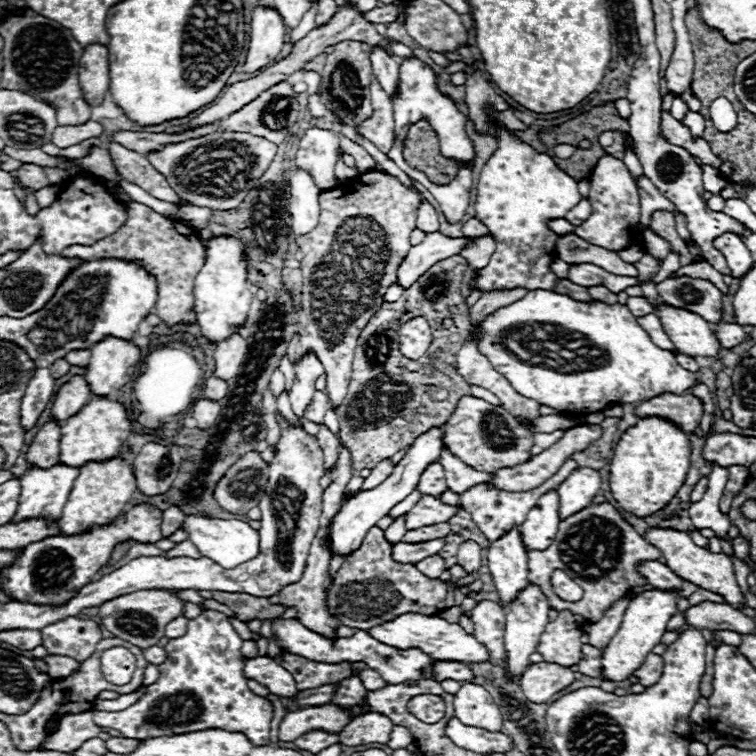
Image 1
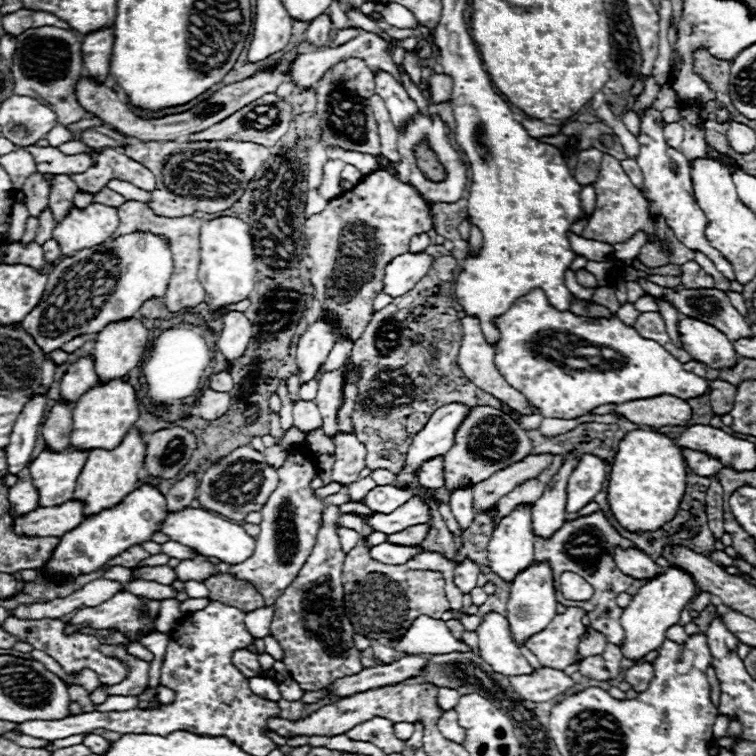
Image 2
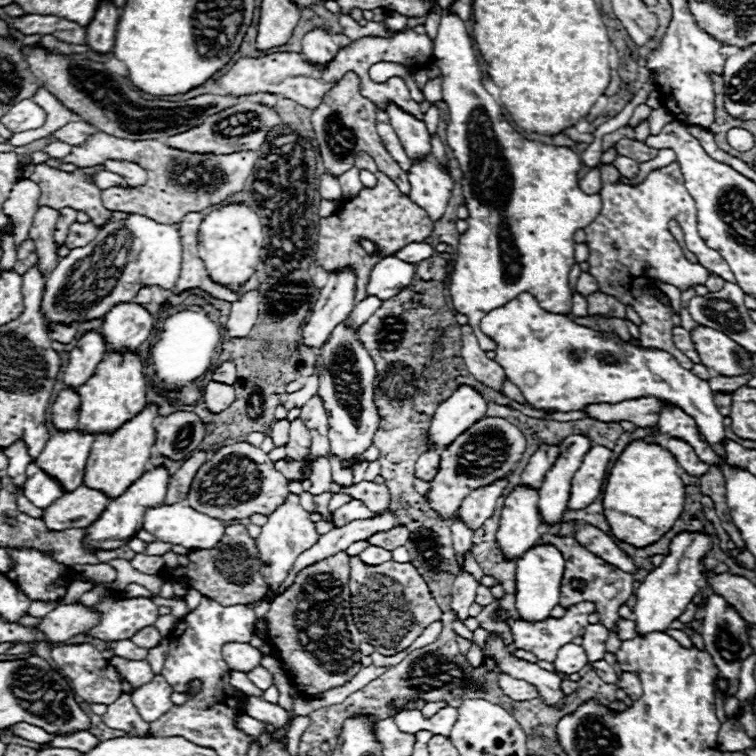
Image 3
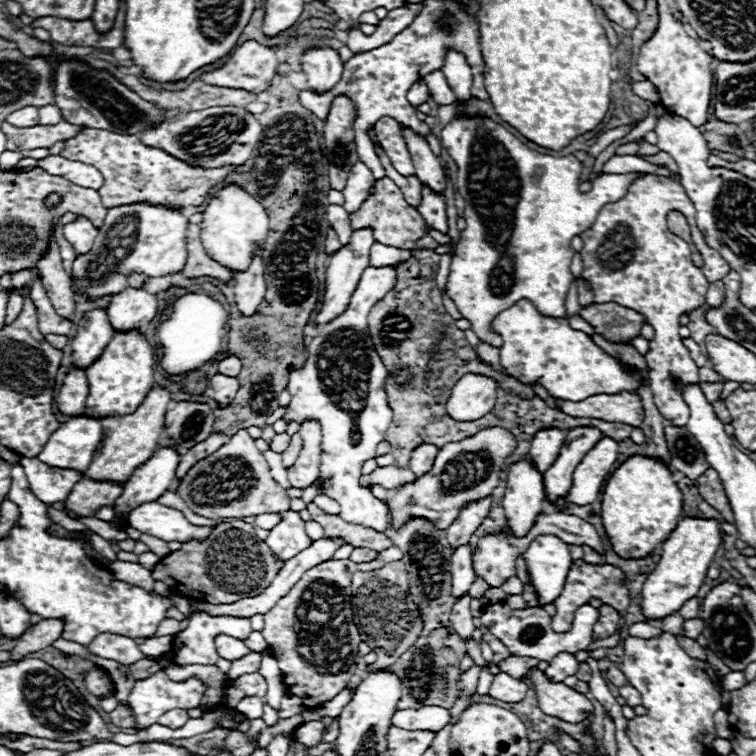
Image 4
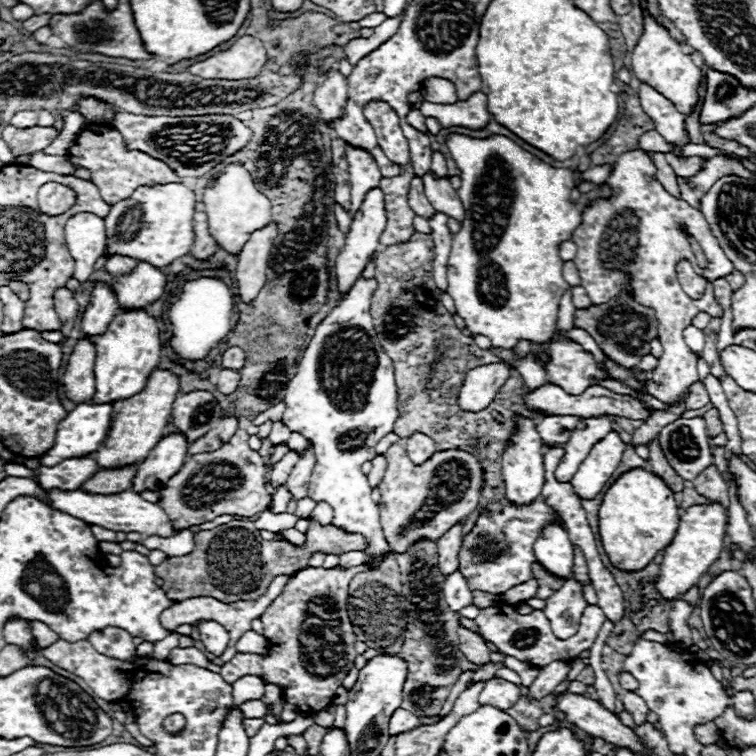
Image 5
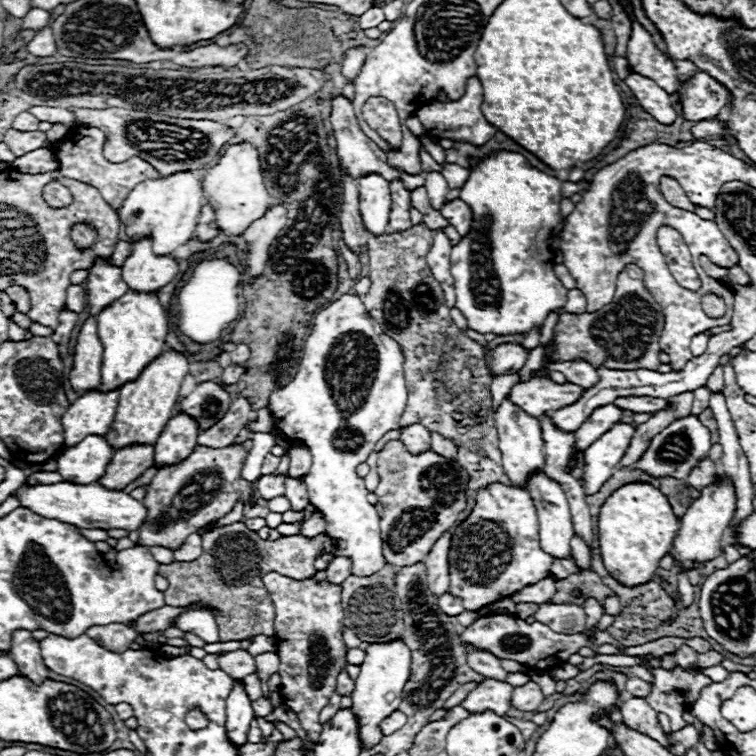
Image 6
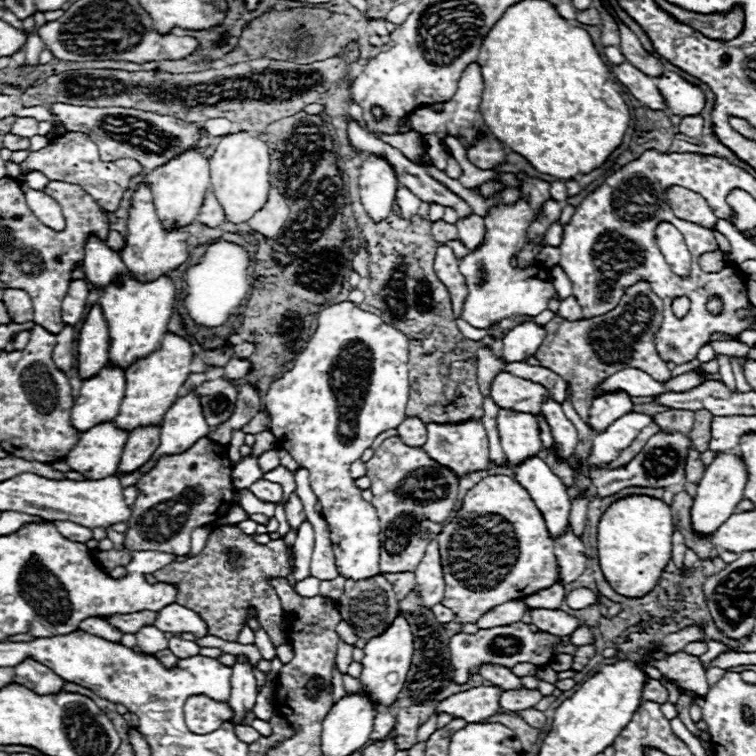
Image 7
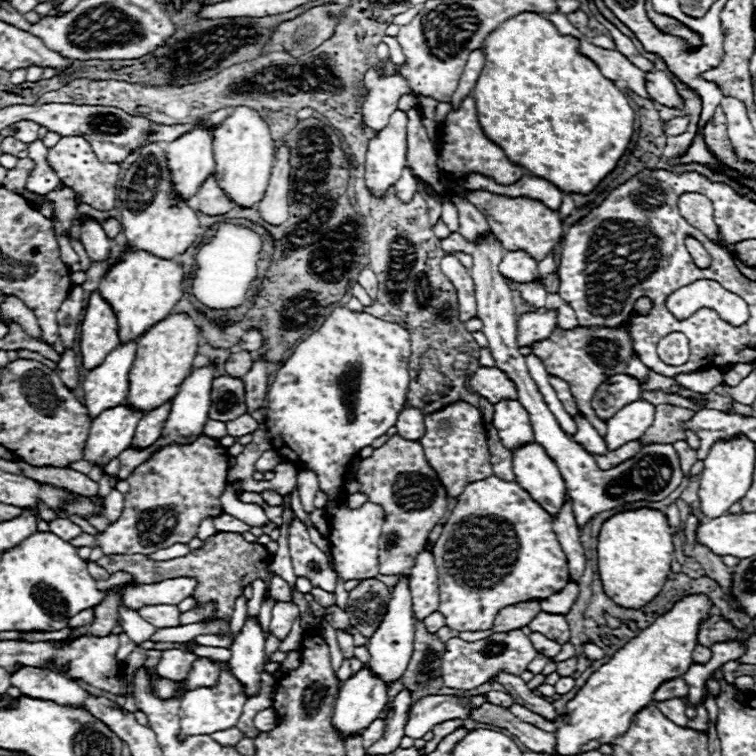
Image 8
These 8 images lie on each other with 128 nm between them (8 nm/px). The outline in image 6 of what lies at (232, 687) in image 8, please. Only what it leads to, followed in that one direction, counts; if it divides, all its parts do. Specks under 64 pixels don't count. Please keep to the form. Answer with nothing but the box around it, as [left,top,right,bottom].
[186,708,208,730]

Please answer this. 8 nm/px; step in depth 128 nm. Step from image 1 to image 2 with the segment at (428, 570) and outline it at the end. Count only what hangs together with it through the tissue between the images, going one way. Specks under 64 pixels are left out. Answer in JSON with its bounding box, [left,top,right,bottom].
[406,552,454,578]

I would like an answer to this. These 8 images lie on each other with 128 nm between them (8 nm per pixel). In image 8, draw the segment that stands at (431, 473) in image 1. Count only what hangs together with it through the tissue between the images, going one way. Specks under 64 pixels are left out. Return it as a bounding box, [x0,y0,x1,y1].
[396,406,424,440]

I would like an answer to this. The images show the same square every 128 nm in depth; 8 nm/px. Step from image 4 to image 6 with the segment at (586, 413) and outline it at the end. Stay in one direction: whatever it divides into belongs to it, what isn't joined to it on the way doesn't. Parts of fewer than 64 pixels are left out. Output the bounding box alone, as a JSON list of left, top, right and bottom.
[508,378,668,416]

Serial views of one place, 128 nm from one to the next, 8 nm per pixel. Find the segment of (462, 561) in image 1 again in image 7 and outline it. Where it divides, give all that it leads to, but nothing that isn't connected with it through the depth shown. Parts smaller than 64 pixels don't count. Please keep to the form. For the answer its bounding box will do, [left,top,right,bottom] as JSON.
[478,666,524,690]

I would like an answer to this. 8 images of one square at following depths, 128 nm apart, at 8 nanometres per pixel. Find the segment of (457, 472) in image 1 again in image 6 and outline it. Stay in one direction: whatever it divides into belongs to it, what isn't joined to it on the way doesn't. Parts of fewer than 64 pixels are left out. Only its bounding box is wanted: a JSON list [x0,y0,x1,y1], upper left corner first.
[438,592,464,616]

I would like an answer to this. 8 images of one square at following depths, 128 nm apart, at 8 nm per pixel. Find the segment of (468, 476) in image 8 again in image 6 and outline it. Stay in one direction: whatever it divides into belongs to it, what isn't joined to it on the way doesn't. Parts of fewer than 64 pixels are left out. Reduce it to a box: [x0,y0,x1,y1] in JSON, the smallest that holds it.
[430,432,458,460]

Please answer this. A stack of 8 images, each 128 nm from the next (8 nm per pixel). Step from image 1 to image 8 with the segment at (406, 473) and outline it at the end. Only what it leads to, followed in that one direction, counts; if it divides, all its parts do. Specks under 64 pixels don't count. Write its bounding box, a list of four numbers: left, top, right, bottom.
[518,310,556,346]

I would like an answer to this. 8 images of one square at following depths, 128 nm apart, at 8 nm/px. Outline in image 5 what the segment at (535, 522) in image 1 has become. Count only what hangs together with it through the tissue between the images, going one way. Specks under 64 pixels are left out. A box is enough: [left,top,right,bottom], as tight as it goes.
[556,414,612,482]

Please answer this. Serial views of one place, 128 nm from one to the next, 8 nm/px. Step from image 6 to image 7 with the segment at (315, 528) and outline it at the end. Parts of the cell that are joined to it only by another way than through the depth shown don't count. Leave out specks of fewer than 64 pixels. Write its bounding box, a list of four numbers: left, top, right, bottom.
[294,520,314,580]

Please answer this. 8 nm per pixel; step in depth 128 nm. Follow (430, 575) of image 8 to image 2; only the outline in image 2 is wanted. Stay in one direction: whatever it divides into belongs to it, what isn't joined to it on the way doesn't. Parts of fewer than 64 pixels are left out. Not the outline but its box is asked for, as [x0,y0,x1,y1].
[472,454,552,514]

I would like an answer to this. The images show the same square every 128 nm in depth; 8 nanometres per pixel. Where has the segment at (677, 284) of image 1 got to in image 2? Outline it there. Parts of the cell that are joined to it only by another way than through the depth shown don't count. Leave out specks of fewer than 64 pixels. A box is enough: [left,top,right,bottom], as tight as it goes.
[638,278,754,342]

